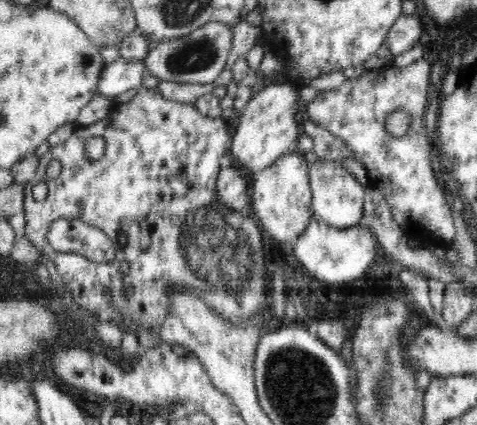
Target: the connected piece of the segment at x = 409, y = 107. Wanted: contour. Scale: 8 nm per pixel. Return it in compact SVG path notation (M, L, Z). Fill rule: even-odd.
M419 59L406 67L390 65L375 71L366 70L357 79L347 78L347 81L344 81L336 90L326 91L326 93L318 92L315 99L308 103L304 110L305 118L324 130L330 131L334 137L340 137L341 141L350 147L353 152L352 157L366 168L372 183L380 181L386 185L386 203L390 206L394 220L413 243L424 247L450 245L457 233L452 221L451 208L444 199L444 192L438 186L434 174L433 158L435 156L432 150L432 140L426 131L425 114L431 99L428 97L430 86L430 63ZM398 109L411 115L410 130L404 137L392 137L384 128L388 113L394 113Z

